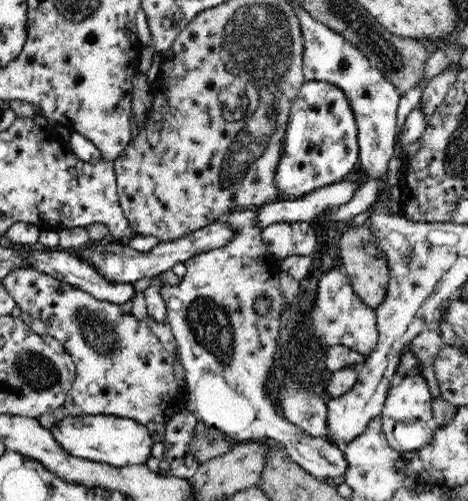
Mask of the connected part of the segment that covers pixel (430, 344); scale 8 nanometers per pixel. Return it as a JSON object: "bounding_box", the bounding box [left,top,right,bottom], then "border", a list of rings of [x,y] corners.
{"bounding_box":[404,330,444,401],"border":[[[422,330],[416,338],[410,340],[410,344],[406,346],[404,352],[410,351],[416,355],[418,366],[422,367],[422,375],[429,384],[429,389],[432,393],[432,401],[441,397],[441,390],[436,383],[435,373],[433,372],[433,362],[440,349],[444,346],[441,333],[436,331]]]}

